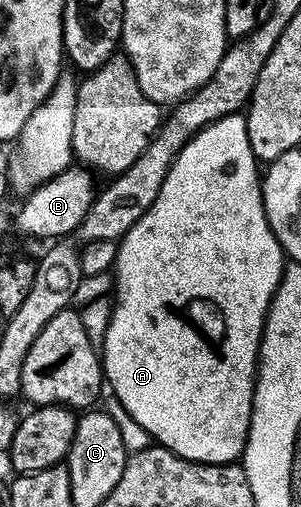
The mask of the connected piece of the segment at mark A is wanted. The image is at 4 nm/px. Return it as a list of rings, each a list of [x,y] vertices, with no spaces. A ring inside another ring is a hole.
[[[236,114],[233,116],[222,116],[217,122],[213,122],[209,126],[205,126],[199,131],[194,138],[181,150],[181,154],[177,154],[177,158],[173,162],[173,166],[169,170],[169,174],[165,178],[165,182],[161,185],[161,194],[157,194],[157,202],[153,202],[153,206],[149,206],[149,210],[145,210],[145,214],[141,214],[141,218],[134,226],[124,234],[123,239],[118,241],[119,249],[115,255],[115,263],[113,265],[113,277],[115,276],[115,288],[113,284],[113,307],[111,309],[111,317],[109,318],[108,329],[105,330],[104,338],[101,343],[101,359],[103,362],[103,374],[106,383],[109,385],[110,391],[118,398],[122,406],[137,420],[137,424],[143,426],[152,441],[156,445],[167,448],[173,454],[177,454],[183,460],[192,460],[198,464],[233,464],[242,457],[243,448],[247,445],[247,435],[249,434],[249,422],[251,421],[251,403],[253,402],[253,394],[255,393],[255,377],[259,366],[259,343],[263,337],[263,327],[265,326],[265,318],[267,311],[271,305],[273,294],[277,290],[277,286],[283,277],[283,269],[285,267],[285,257],[283,248],[277,242],[277,238],[273,234],[273,230],[269,226],[269,222],[265,218],[265,206],[263,205],[263,185],[261,183],[261,168],[255,159],[253,150],[249,146],[249,130],[247,129],[246,115]]]

